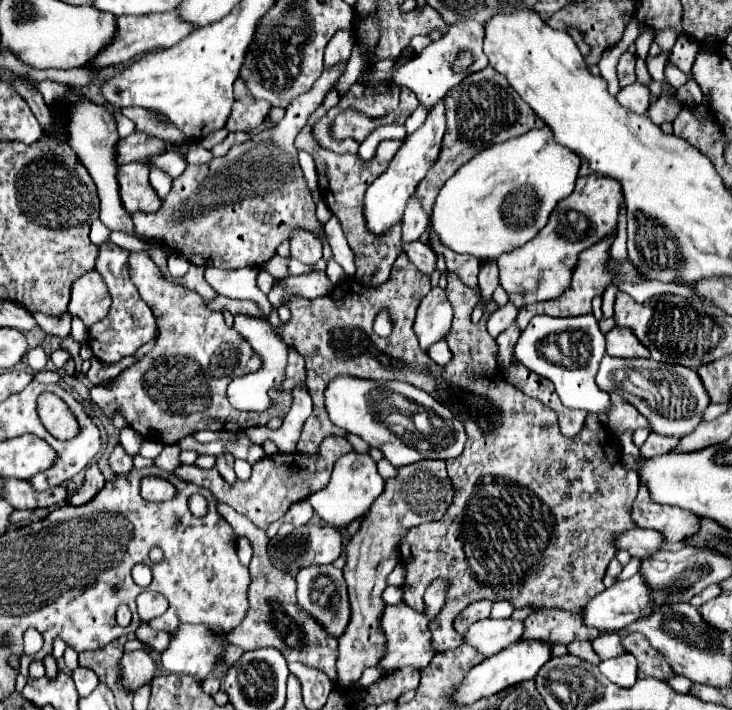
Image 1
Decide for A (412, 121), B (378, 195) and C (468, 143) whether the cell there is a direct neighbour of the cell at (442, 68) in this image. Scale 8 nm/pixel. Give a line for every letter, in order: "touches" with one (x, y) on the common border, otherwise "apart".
A: touches (424, 107)
B: touches (434, 106)
C: touches (464, 78)

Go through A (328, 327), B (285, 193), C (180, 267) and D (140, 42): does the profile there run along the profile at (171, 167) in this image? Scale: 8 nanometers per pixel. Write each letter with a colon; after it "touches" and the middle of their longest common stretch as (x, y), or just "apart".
A: apart
B: touches (182, 173)
C: apart
D: apart

